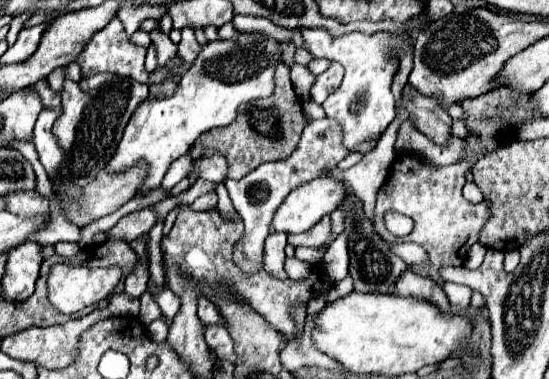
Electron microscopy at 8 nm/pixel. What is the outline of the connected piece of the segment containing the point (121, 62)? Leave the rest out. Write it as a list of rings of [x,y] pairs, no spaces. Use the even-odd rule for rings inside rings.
[[[115,16],[103,30],[99,30],[91,36],[91,40],[83,46],[83,50],[75,58],[75,62],[81,66],[81,78],[89,78],[89,76],[101,74],[101,72],[113,72],[119,76],[135,78],[141,84],[147,84],[151,72],[145,70],[145,54],[147,54],[147,48],[133,44],[125,34],[123,22]]]

